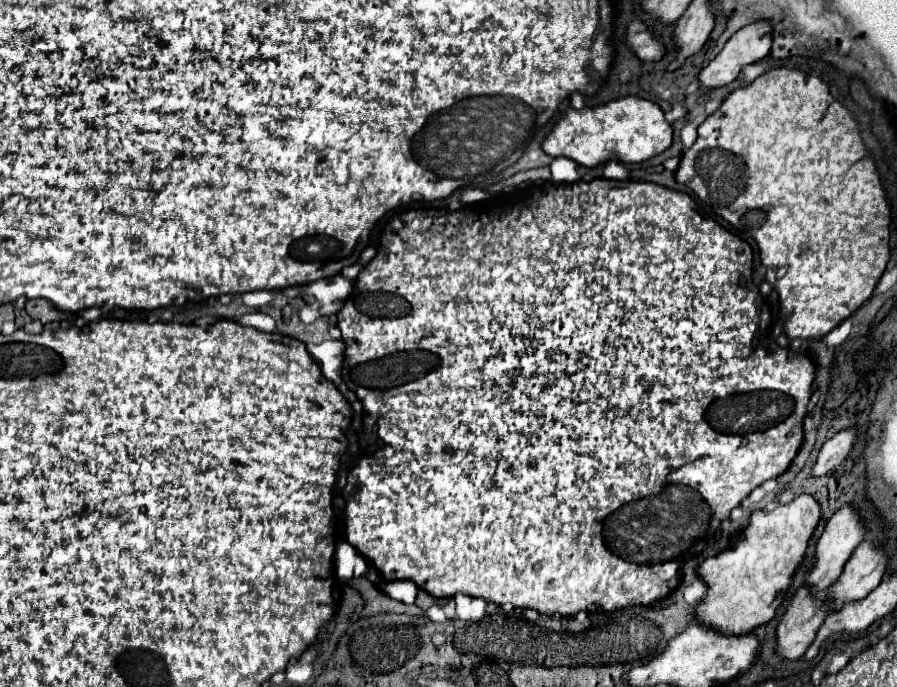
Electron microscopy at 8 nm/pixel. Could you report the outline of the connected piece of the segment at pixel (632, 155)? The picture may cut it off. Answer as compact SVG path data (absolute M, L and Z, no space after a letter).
M621 97L595 109L575 111L569 107L565 119L559 119L551 135L543 141L545 153L551 157L567 157L585 167L599 167L607 161L643 163L673 143L673 127L665 121L657 103L641 97Z

